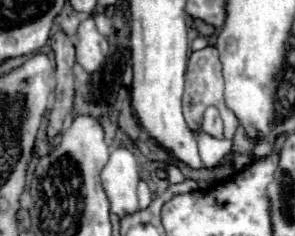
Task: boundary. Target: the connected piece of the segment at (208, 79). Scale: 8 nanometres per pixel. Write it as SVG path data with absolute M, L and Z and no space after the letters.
M208 45L200 51L192 51L188 57L188 67L190 71L186 73L186 85L184 85L184 97L182 97L182 113L188 127L194 133L198 133L202 127L202 117L204 117L206 107L210 105L222 107L222 119L226 119L226 139L232 139L240 123L236 121L236 115L224 103L224 79L222 79L222 65L218 57L218 49L214 45Z

